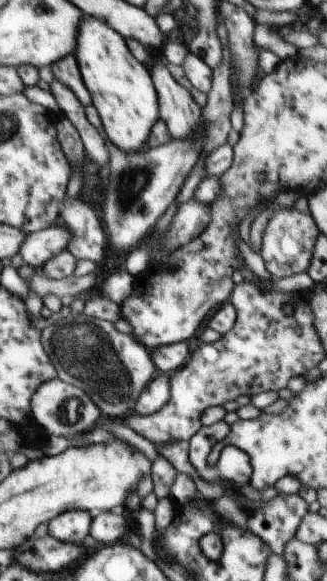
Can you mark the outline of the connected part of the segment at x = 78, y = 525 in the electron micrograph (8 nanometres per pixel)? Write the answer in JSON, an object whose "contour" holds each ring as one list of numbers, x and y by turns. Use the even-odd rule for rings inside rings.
{"contour":[[71,510,48,523,48,535,64,542,81,544,89,551,101,546,90,537,92,519,88,511]]}

